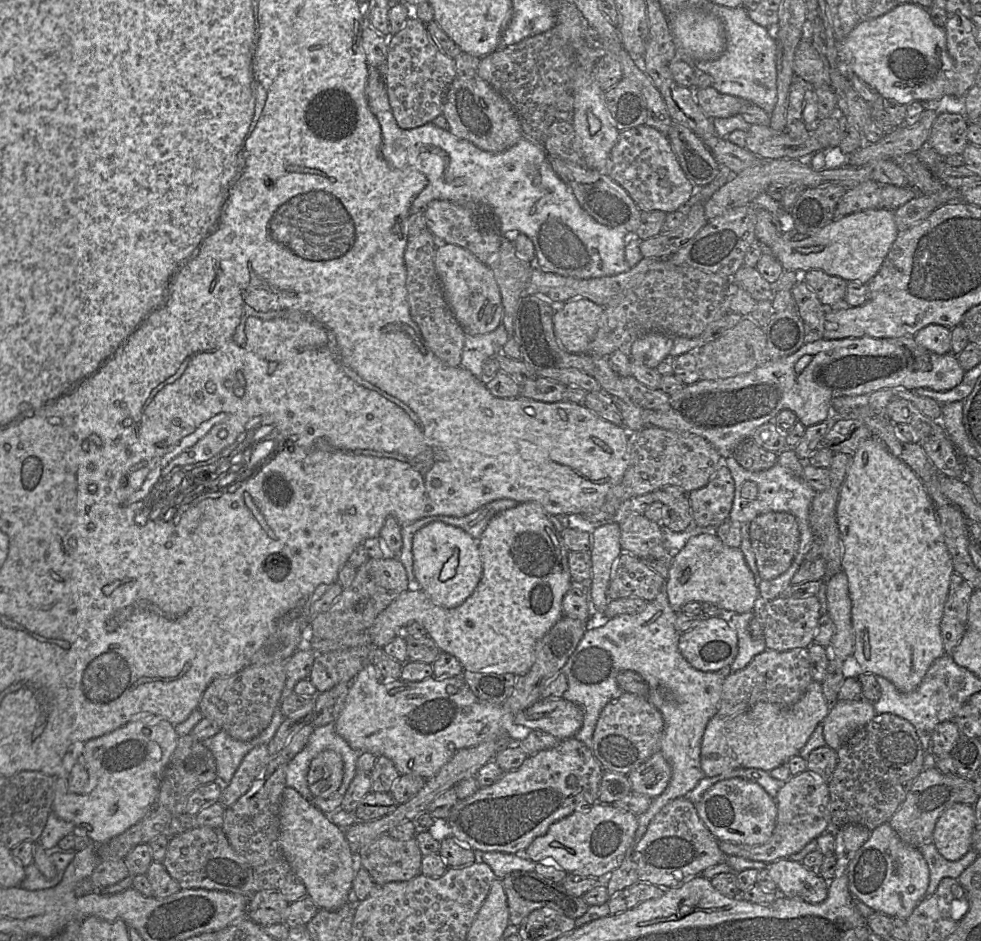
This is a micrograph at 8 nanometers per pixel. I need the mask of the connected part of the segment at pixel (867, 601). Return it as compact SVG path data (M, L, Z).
M876 438L865 440L852 454L836 507L842 542L842 571L848 578L854 651L863 674L889 680L902 693L918 688L932 663L946 654L941 619L954 573L936 506L921 479Z

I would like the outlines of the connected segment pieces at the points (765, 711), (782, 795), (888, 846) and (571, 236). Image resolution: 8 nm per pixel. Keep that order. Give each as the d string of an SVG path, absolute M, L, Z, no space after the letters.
M812 680L812 682L809 684L807 687L806 692L802 696L802 698L797 701L795 704L793 704L790 707L783 707L778 704L770 703L770 702L758 702L756 703L750 710L747 712L738 714L736 716L720 716L720 715L714 715L708 722L703 738L702 738L702 743L701 743L701 755L700 755L700 763L701 763L701 768L705 774L706 777L714 777L717 776L721 773L737 769L737 768L756 768L756 769L761 769L765 771L770 771L778 766L781 766L783 764L786 764L789 759L795 755L799 754L799 751L804 747L804 745L807 743L808 739L814 732L815 728L819 723L821 723L825 717L829 713L831 705L826 701L823 691L821 688L821 683L816 682Z
M809 770L791 776L786 780L775 796L777 817L774 830L769 840L757 846L719 841L720 849L727 855L738 856L747 860L772 863L787 859L800 852L809 842L816 840L830 828L829 787L827 781Z
M888 822L871 831L848 868L848 887L853 898L875 912L907 920L925 898L929 884L929 867L919 848L905 843Z
M368 64L366 96L372 113L379 121L382 133L381 153L387 163L396 169L415 167L427 177L427 186L416 196L410 212L425 209L433 200L448 200L456 204L483 203L492 208L501 223L504 237L516 233L525 234L535 248L535 267L545 272L578 279L614 276L631 269L625 259L625 246L630 237L625 230L609 228L598 223L579 204L571 188L553 170L543 143L524 136L517 144L501 153L481 150L473 143L458 138L449 130L441 129L432 122L422 126L401 128L393 115L384 77L379 68Z

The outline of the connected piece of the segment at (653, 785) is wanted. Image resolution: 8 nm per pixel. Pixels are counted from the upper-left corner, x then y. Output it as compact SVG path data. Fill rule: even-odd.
M661 751L632 770L628 775L632 793L644 794L650 798L660 795L668 786L672 770Z

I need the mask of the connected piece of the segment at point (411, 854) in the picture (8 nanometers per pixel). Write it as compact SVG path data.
M385 833L355 856L375 885L408 881L421 873L423 855L415 838L402 841Z

